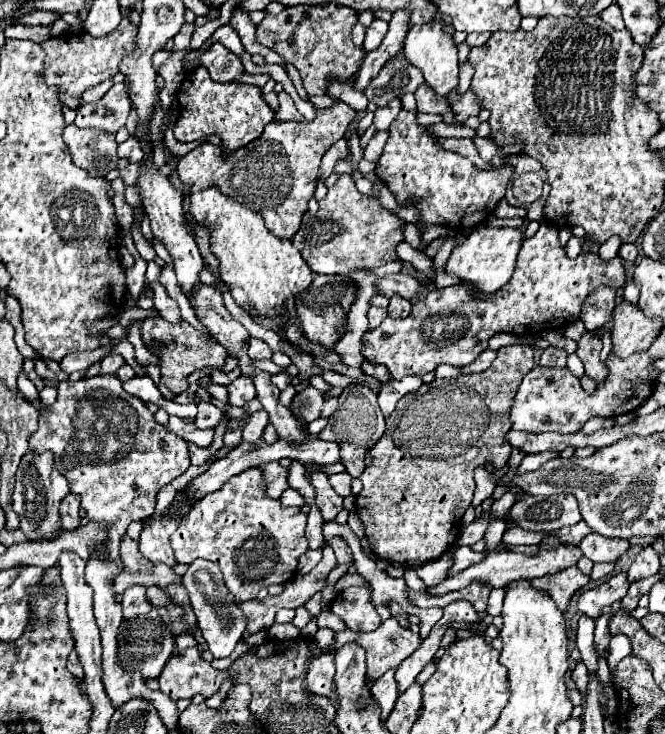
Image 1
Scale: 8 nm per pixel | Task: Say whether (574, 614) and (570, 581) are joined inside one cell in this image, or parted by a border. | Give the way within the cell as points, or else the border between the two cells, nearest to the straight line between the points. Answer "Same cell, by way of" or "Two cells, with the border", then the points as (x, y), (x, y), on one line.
Two cells, with the border (564, 613), (567, 610), (567, 605), (569, 604), (571, 597), (581, 587), (584, 587), (591, 581)

